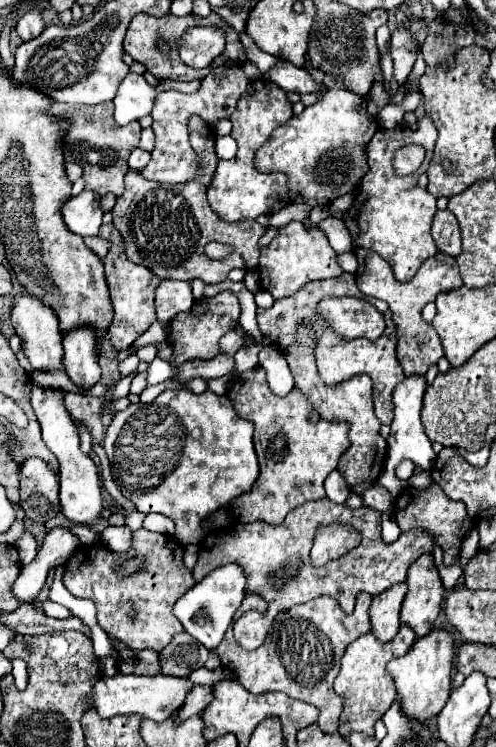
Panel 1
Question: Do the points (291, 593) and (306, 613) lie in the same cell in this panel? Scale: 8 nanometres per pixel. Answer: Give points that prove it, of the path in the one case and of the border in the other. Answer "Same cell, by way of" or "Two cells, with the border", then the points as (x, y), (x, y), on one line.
Two cells, with the border (262, 645), (277, 614), (280, 614), (282, 611), (299, 604), (309, 603), (315, 598), (330, 595), (339, 603), (345, 614), (352, 614), (358, 595)

